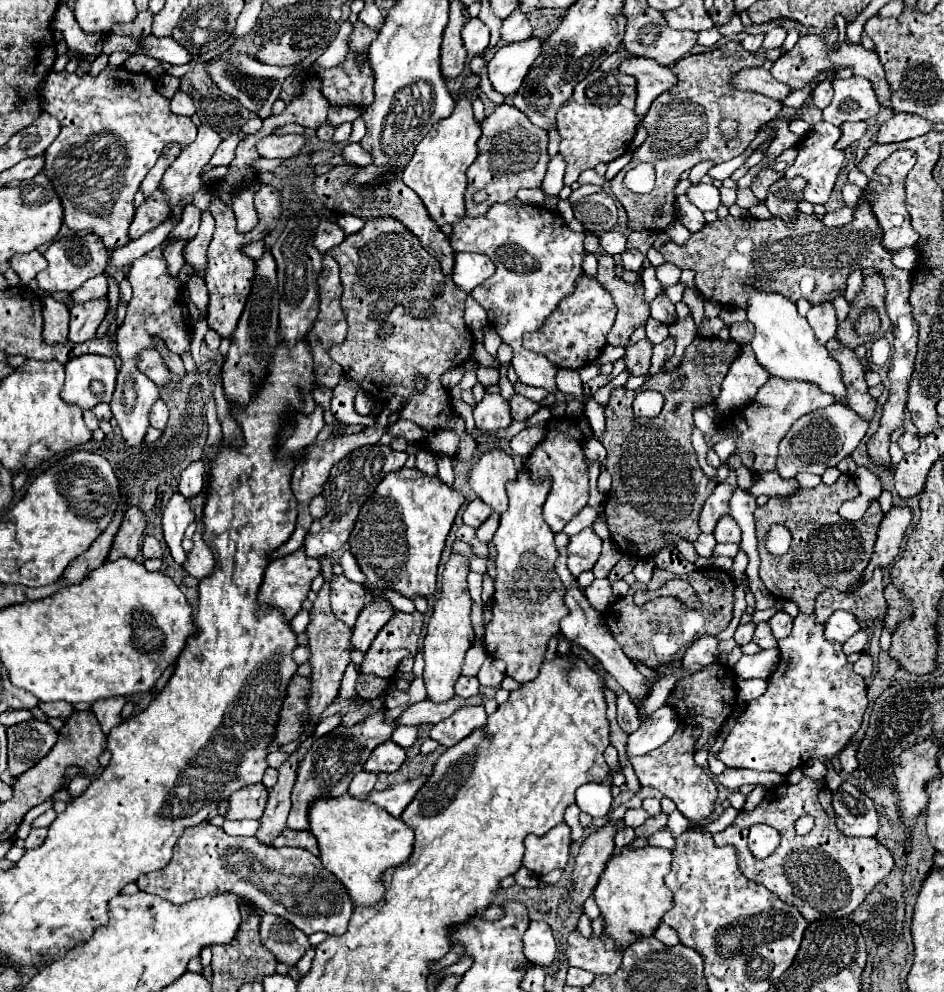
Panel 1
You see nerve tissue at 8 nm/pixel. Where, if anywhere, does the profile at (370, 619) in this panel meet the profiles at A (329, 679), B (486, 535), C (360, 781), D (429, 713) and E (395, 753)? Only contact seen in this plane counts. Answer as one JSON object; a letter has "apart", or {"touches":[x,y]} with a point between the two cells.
{"A":{"touches":[350,638]},"B":"apart","C":"apart","D":"apart","E":"apart"}

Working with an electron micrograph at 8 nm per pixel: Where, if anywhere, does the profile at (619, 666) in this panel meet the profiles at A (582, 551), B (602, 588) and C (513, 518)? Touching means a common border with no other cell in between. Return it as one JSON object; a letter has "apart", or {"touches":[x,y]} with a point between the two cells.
{"A":{"touches":[567,566]},"B":{"touches":[591,604]},"C":{"touches":[564,588]}}

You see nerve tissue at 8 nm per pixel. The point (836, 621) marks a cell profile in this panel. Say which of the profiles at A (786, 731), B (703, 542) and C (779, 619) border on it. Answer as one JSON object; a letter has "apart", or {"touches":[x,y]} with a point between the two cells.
{"A":{"touches":[830,639]},"B":"apart","C":"apart"}

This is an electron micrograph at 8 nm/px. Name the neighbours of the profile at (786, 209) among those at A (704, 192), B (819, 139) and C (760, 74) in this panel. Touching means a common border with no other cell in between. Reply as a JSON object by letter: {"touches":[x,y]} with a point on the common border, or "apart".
{"A":"apart","B":{"touches":[801,177]},"C":"apart"}

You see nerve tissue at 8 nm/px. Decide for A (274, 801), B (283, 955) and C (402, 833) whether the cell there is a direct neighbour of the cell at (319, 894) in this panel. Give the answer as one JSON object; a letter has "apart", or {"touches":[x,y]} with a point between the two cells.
{"A":{"touches":[262,843]},"B":{"touches":[288,922]},"C":{"touches":[337,879]}}

